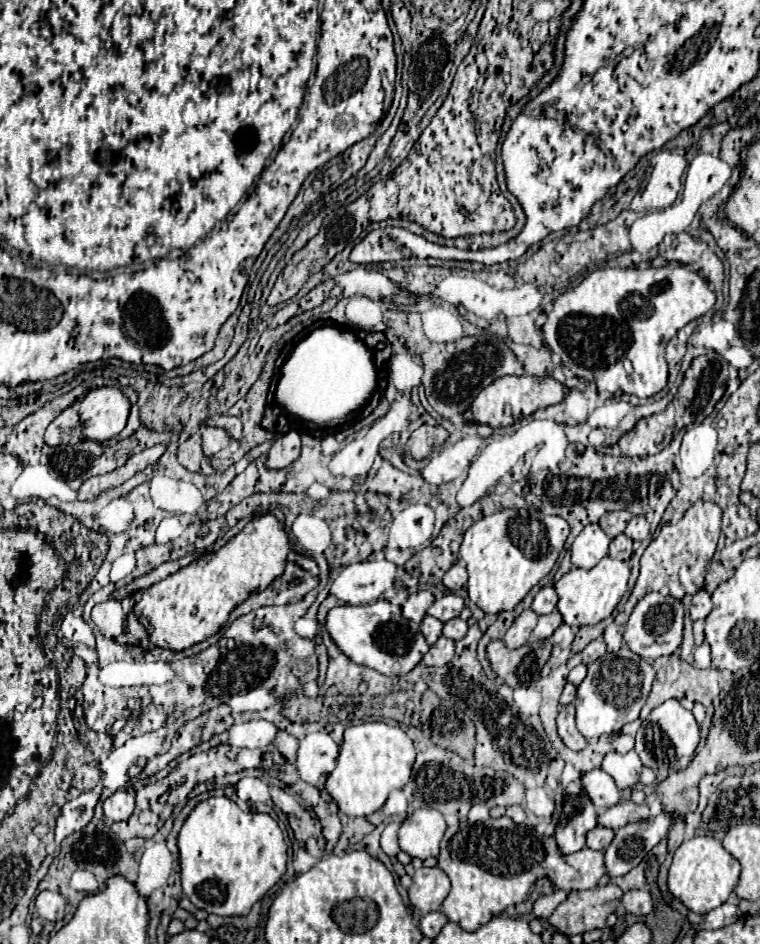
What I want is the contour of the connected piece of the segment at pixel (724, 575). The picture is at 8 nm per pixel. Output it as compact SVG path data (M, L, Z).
M710 561L708 571L706 571L704 589L711 595L722 581L726 581L733 574L734 570L727 570L720 561Z

